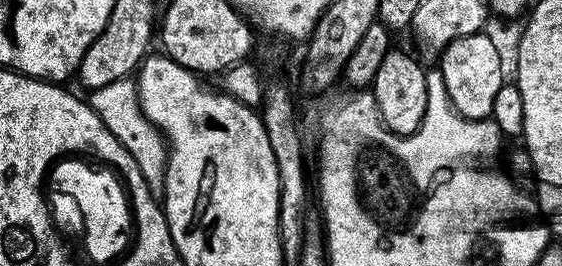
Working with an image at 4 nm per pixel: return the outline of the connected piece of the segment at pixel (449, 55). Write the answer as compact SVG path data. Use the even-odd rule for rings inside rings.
M481 32L454 39L443 49L438 60L450 104L466 120L489 119L496 93L506 82L500 50L486 35L487 33Z

